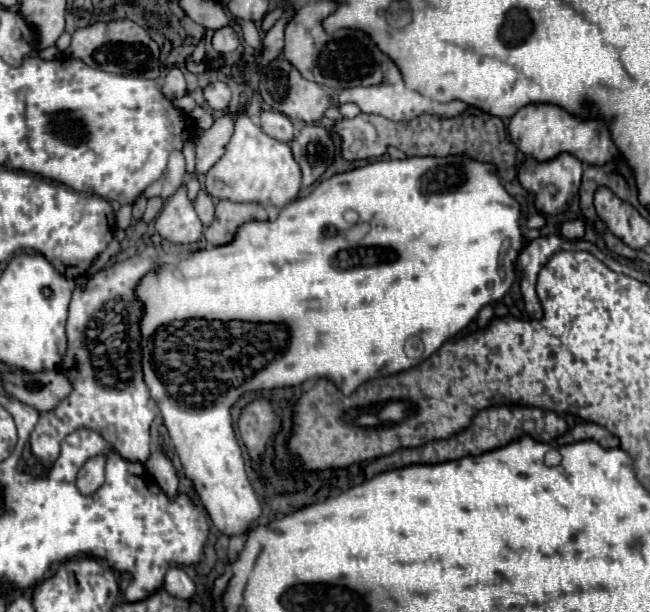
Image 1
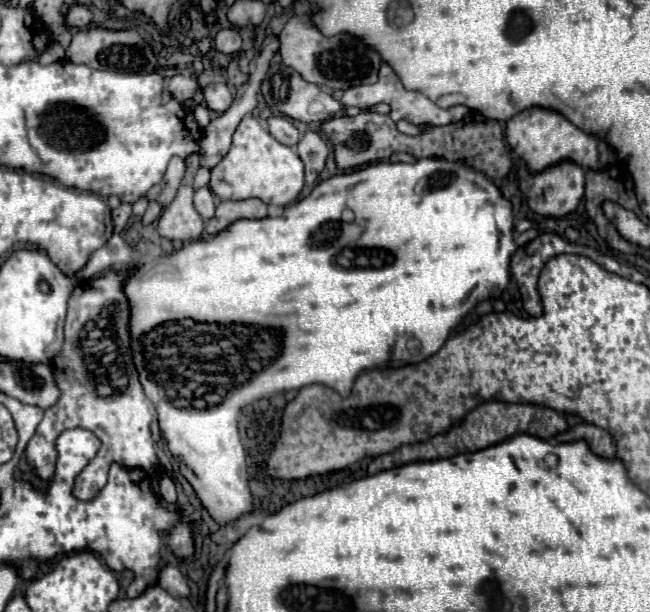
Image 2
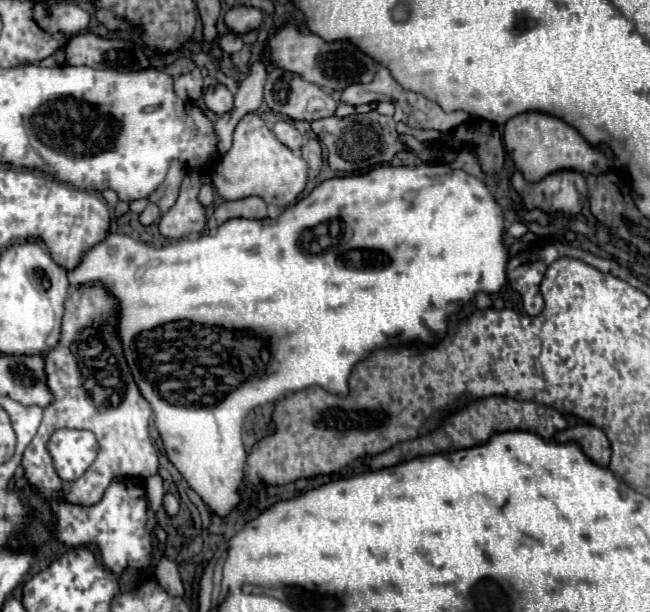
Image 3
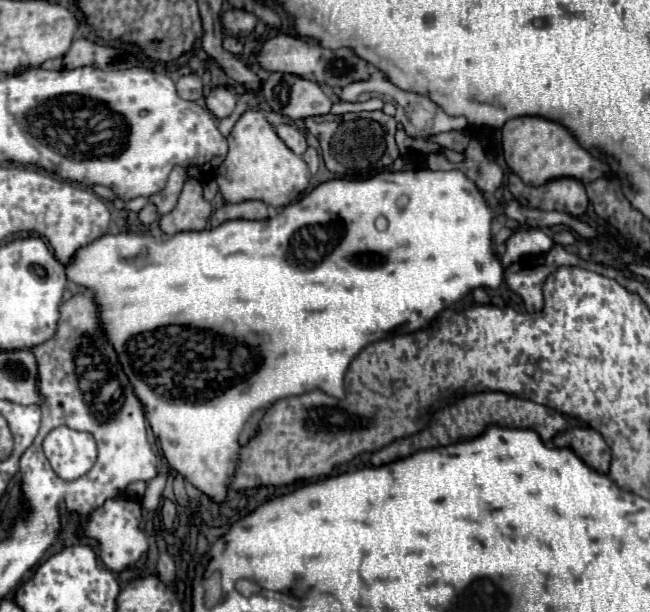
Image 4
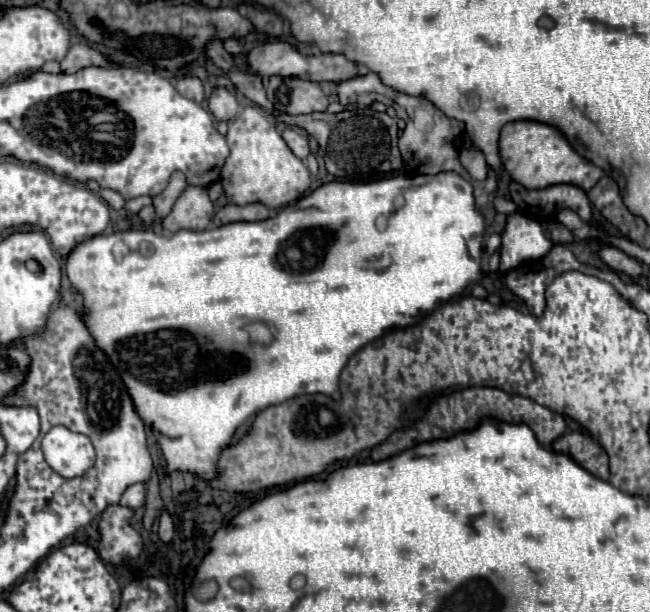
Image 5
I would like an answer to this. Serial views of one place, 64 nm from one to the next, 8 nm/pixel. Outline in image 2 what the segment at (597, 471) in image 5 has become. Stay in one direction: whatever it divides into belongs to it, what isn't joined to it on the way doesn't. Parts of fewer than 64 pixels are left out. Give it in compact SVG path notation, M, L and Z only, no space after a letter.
M578 424L578 426L574 426L574 428L570 428L570 430L562 432L562 434L558 434L554 440L556 442L584 440L596 456L606 458L606 460L612 458L614 452L616 452L614 438L606 430L602 430L602 428L594 426L594 424Z

